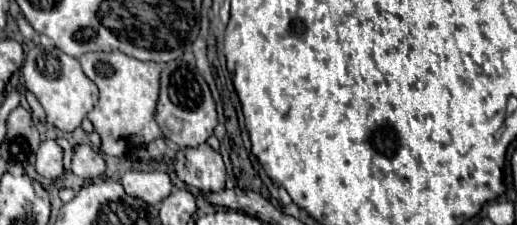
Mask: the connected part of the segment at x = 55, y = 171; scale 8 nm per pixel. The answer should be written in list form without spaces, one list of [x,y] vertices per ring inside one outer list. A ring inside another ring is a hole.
[[[45,140],[41,142],[37,150],[37,160],[35,160],[35,170],[47,180],[55,180],[63,174],[63,150],[55,140]]]

